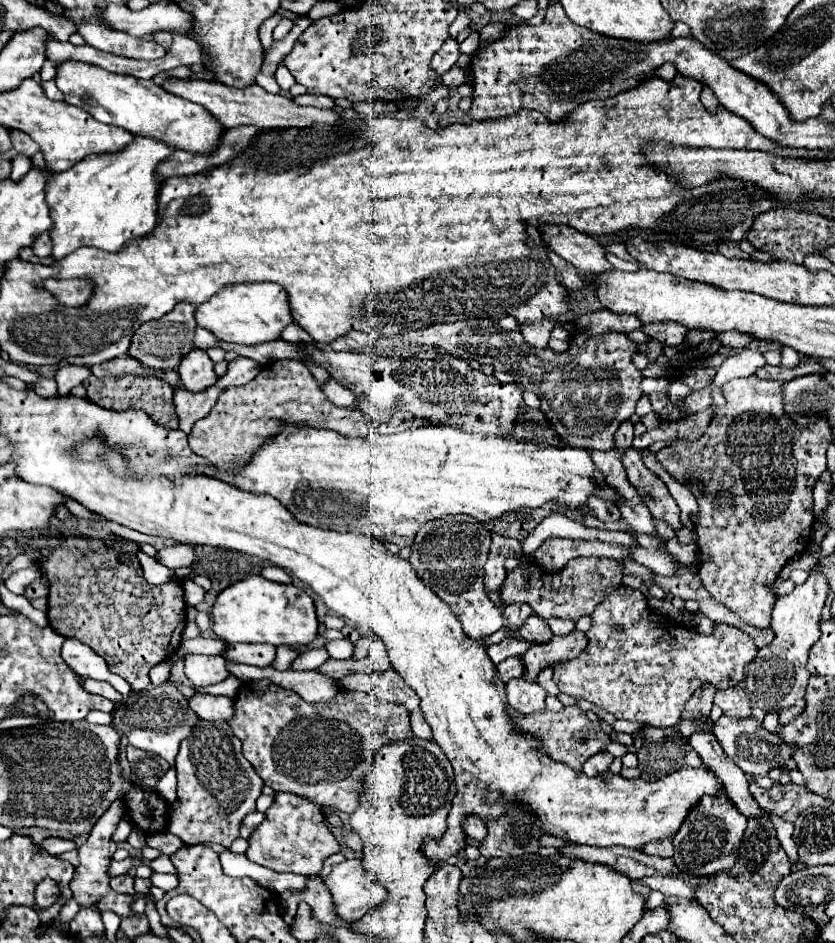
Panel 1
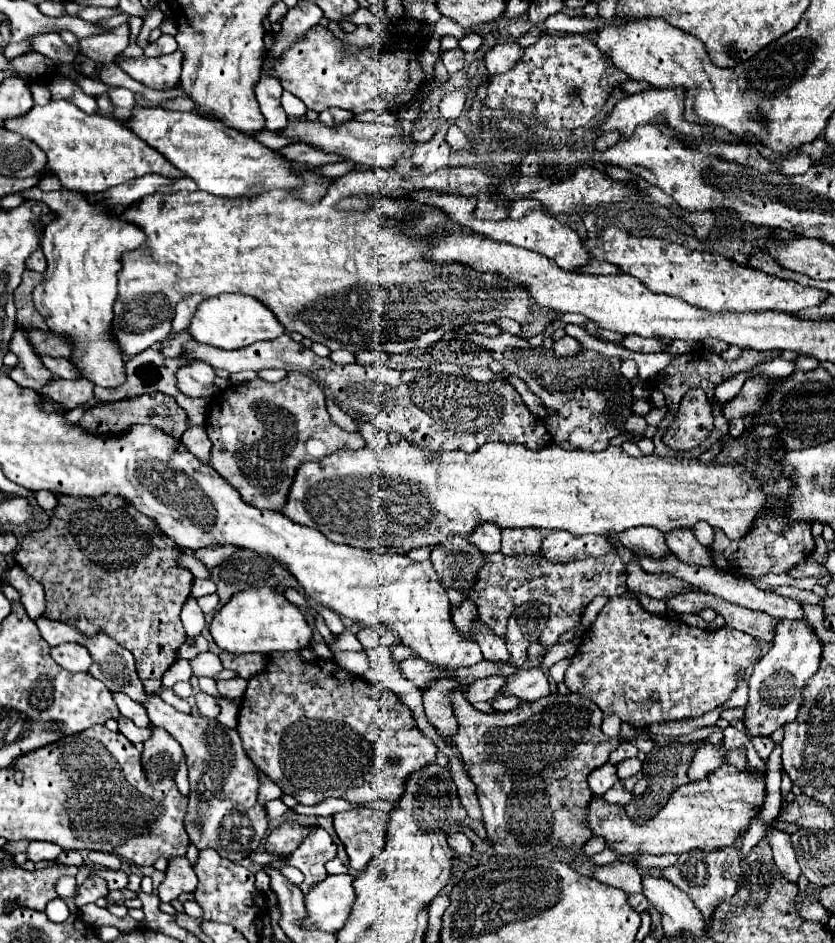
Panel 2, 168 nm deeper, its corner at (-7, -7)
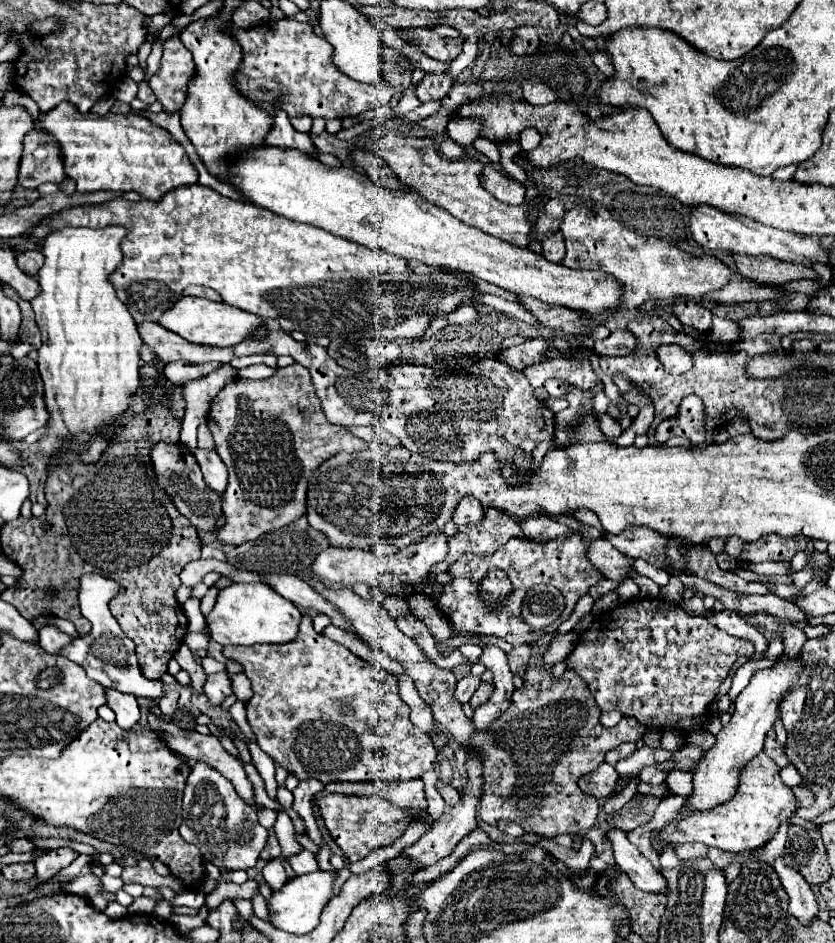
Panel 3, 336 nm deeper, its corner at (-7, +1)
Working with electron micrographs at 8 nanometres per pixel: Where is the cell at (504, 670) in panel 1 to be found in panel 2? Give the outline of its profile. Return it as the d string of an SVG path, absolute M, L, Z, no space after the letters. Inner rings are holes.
M489 676L489 678L477 680L477 682L467 686L465 700L469 704L475 704L479 700L491 700L501 690L503 684L505 684L505 678L499 678L499 676Z

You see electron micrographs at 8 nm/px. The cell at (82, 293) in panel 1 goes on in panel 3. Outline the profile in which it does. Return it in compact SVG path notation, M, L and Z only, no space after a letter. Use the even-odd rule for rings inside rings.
M123 226L99 230L61 228L53 230L41 246L45 264L37 274L39 294L31 300L31 306L43 336L37 364L45 382L45 404L51 414L49 432L39 446L47 464L55 460L63 440L91 442L81 458L83 462L97 462L109 440L99 436L99 428L115 424L125 412L129 396L139 388L143 340L109 282L109 276L123 260L121 240L125 236L127 228Z

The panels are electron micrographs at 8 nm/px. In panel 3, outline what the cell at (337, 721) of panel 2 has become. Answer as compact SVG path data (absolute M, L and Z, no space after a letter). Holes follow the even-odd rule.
M303 616L293 642L225 646L223 656L241 662L245 676L251 680L253 696L247 702L247 718L259 748L297 780L317 778L323 784L365 780L405 782L421 778L427 770L435 768L437 750L433 740L409 722L409 708L397 694L395 676L371 666L323 634L317 634L309 616Z

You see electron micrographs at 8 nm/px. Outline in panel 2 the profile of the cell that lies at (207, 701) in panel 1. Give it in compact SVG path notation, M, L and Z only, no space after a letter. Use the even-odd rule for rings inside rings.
M199 692L199 694L195 694L195 698L197 698L197 708L199 708L201 716L205 716L205 718L217 718L219 716L219 704L217 704L215 696Z

